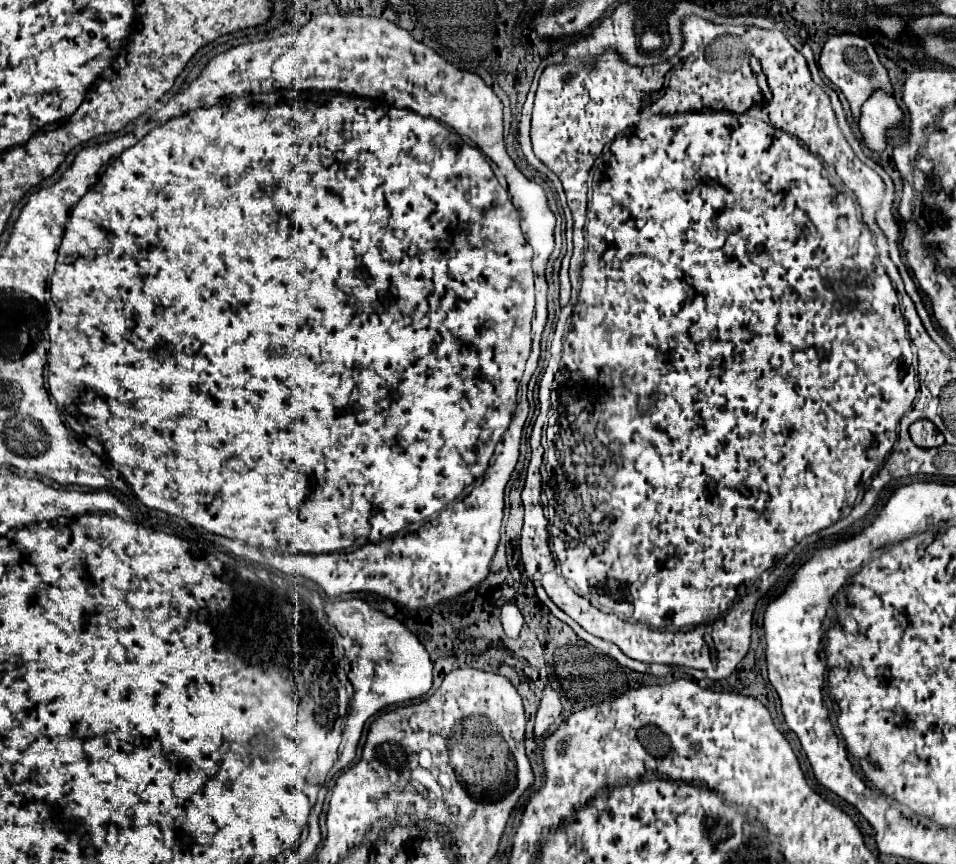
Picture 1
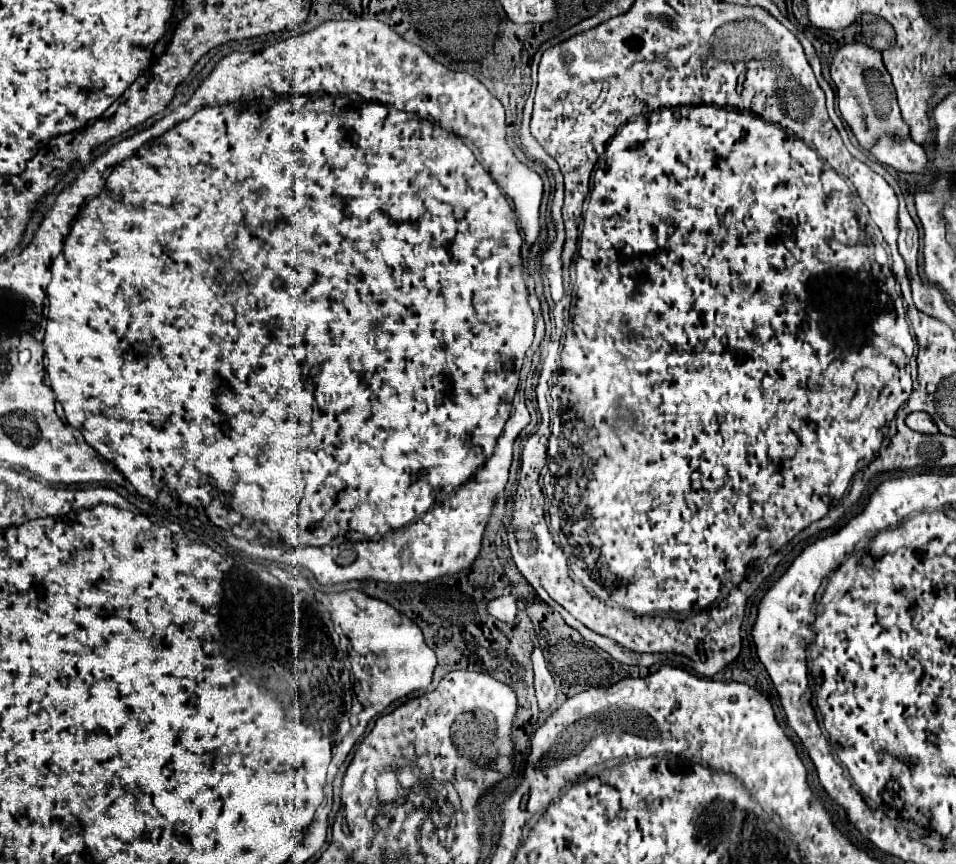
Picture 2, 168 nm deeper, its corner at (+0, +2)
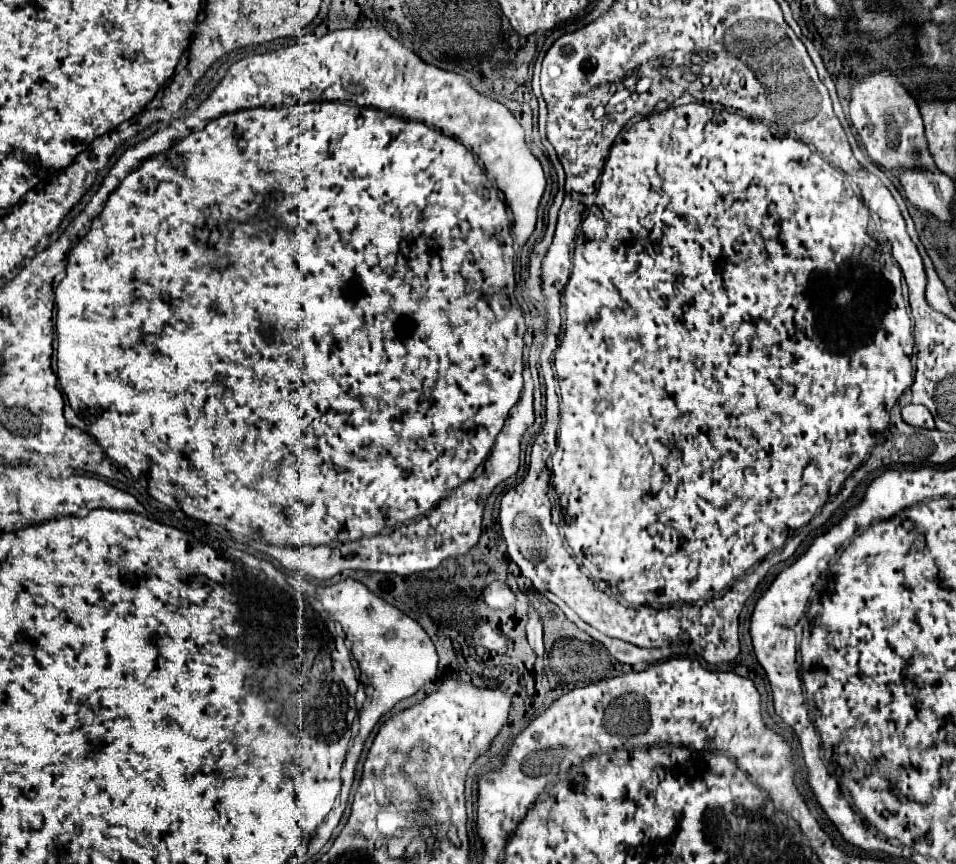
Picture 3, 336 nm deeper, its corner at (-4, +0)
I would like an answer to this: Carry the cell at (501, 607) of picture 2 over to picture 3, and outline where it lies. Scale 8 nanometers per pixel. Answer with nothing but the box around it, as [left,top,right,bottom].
[482,582,516,610]

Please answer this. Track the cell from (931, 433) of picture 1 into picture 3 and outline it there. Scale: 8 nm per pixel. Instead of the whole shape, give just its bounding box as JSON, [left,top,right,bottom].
[902,404,934,430]

